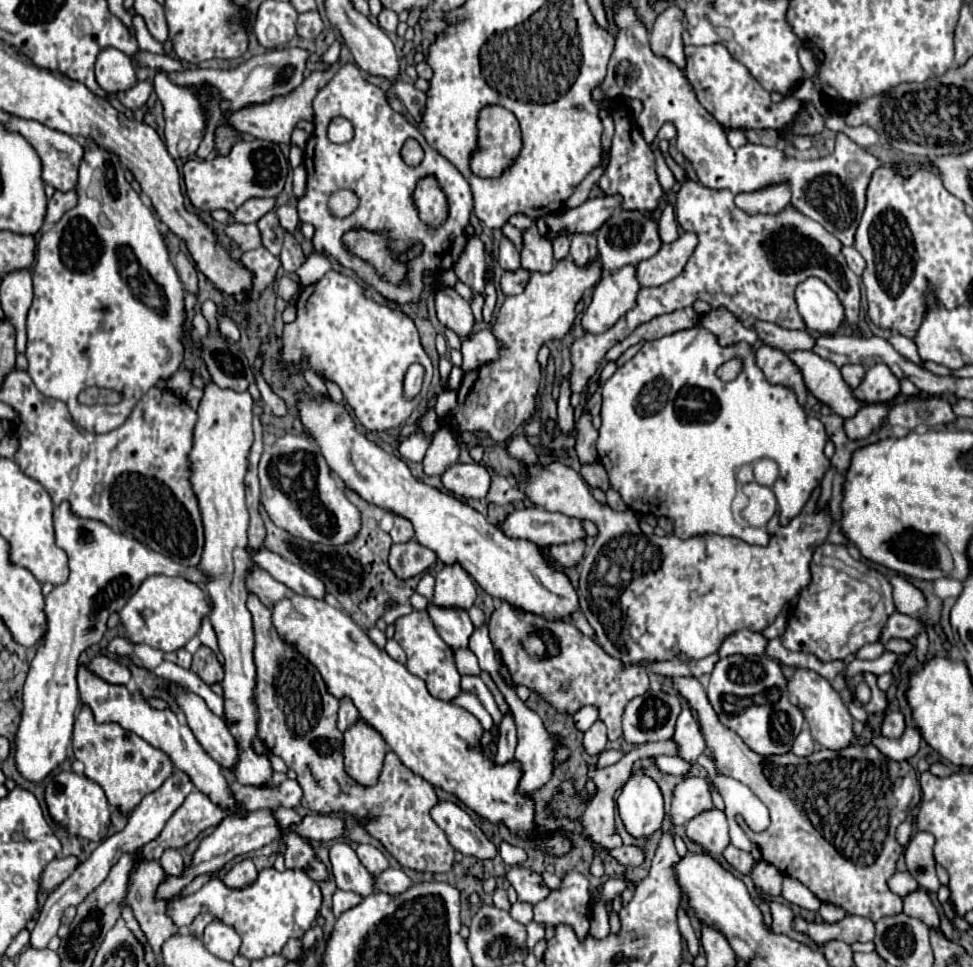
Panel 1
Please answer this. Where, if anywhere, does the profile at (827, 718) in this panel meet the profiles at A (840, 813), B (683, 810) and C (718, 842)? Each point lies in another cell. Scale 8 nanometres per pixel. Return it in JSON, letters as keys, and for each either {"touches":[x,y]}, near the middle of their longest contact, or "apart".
{"A":{"touches":[836,749]},"B":"apart","C":"apart"}

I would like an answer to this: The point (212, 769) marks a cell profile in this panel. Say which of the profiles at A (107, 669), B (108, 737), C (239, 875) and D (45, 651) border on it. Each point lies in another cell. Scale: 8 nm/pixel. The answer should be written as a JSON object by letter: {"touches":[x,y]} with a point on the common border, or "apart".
{"A":{"touches":[100,676]},"B":{"touches":[131,732]},"C":"apart","D":{"touches":[77,683]}}

